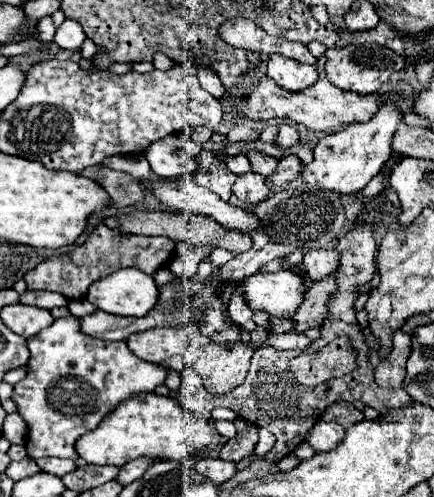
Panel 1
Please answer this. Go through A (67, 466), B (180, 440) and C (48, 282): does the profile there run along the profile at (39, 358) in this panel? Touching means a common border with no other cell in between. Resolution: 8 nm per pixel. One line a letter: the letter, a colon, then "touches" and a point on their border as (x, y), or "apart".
A: touches (56, 457)
B: touches (106, 418)
C: apart

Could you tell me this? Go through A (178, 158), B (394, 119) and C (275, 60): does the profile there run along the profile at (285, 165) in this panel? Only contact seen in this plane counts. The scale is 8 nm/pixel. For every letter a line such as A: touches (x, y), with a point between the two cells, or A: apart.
A: apart
B: touches (300, 171)
C: apart

